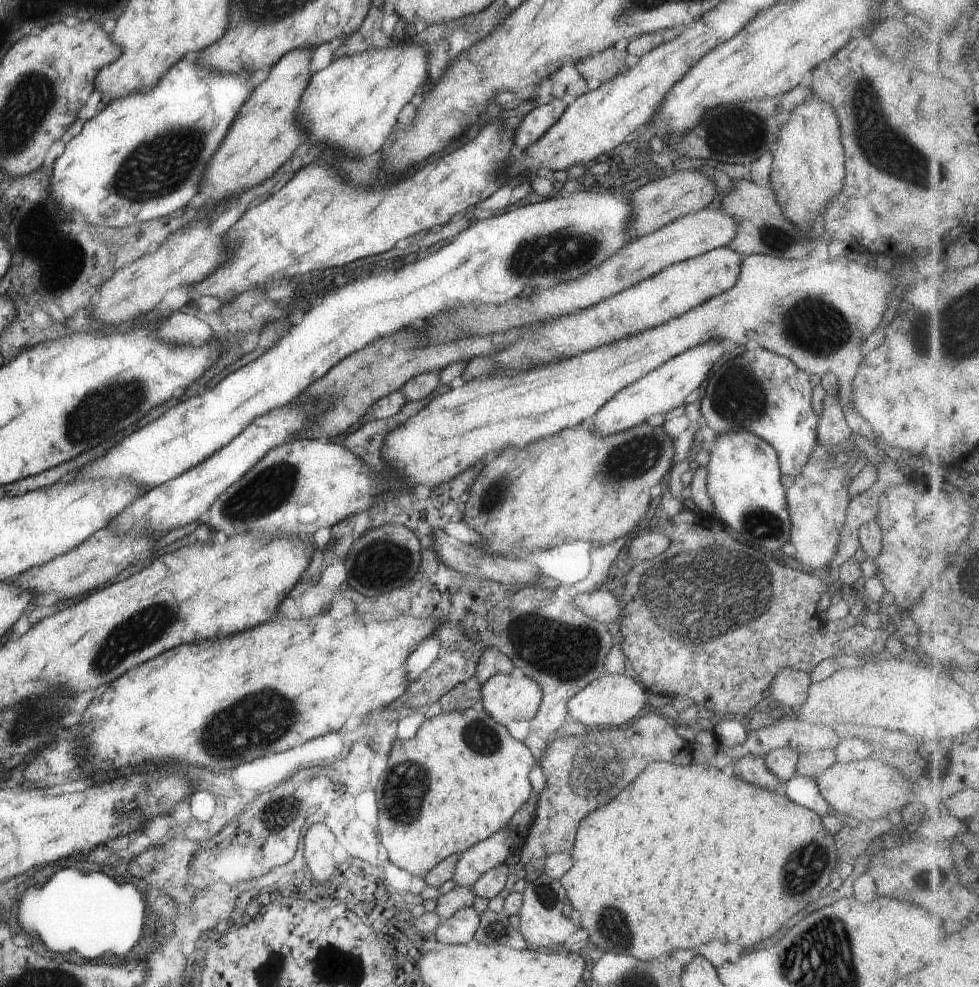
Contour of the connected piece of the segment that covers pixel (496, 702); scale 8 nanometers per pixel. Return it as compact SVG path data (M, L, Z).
M493 674L493 676L489 676L485 682L482 682L480 693L482 710L495 722L503 726L507 724L507 722L513 722L513 720L530 721L536 715L539 703L542 699L540 686L525 675L520 678L514 678L510 674Z

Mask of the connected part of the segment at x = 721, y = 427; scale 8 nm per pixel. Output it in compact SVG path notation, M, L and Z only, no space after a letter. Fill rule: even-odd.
M761 347L746 350L723 362L707 380L700 415L717 435L735 429L759 435L775 449L781 474L796 477L817 440L818 416L809 404L811 386L807 376L784 356Z

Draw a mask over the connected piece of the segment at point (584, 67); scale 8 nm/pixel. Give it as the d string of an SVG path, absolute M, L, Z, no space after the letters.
M611 46L590 57L578 60L573 65L585 82L589 78L595 78L595 80L604 83L615 78L616 74L627 70L628 67L625 65L624 60L626 53L623 49Z

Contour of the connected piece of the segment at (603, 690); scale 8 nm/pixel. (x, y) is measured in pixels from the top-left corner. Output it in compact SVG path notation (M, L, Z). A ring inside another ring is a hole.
M603 674L592 680L587 686L581 688L579 692L576 692L566 704L568 714L563 718L560 728L572 723L574 721L580 722L585 728L593 726L619 726L619 724L625 724L631 722L639 710L641 710L643 704L646 703L646 696L648 692L645 688L637 681L633 681L625 675L612 675Z

